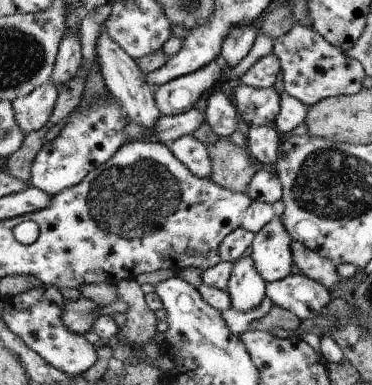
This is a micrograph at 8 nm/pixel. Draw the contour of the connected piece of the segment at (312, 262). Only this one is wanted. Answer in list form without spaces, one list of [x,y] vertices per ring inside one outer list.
[[[293,240],[293,265],[295,270],[318,283],[326,286],[330,292],[332,287],[342,283],[342,277],[338,275],[336,266],[330,259],[318,255],[316,251],[308,249],[302,242]]]

